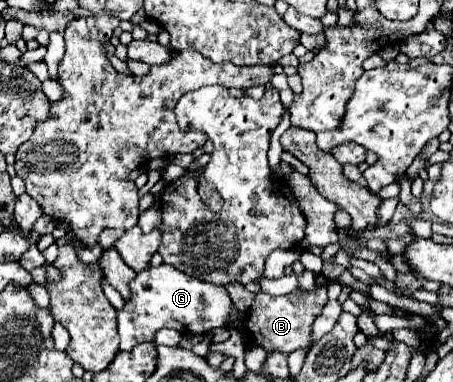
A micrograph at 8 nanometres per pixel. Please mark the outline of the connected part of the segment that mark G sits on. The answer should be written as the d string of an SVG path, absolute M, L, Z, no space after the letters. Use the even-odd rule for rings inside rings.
M162 264L158 268L148 266L130 284L132 296L126 300L124 308L118 310L118 334L120 350L130 352L140 342L152 342L156 330L174 328L182 334L206 334L214 328L226 326L228 314L234 310L234 304L224 286L208 284L186 276L174 266Z

